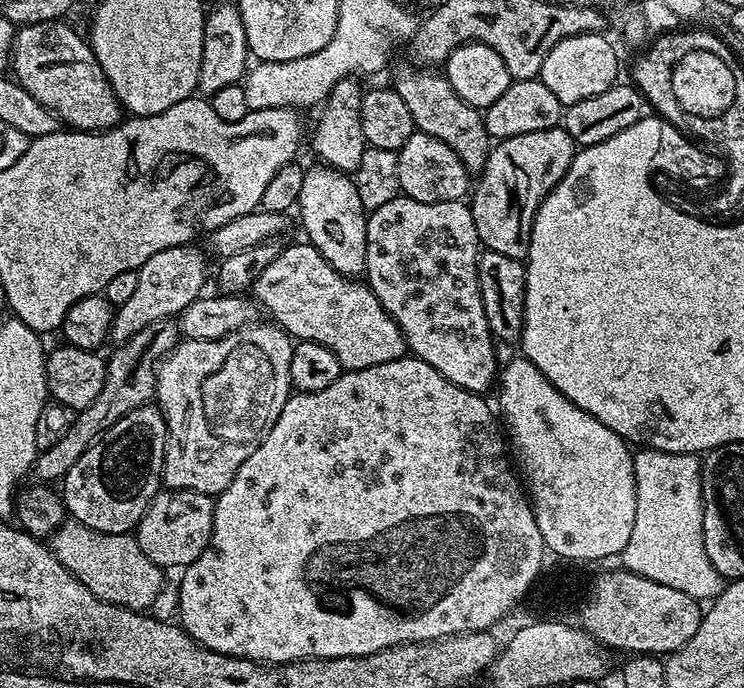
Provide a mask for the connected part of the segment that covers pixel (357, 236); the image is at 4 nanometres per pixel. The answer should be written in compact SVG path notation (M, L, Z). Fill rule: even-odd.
M327 166L309 167L302 178L302 194L298 205L300 224L307 243L313 244L338 274L359 277L366 266L366 226L368 213L358 198L356 181L349 173Z

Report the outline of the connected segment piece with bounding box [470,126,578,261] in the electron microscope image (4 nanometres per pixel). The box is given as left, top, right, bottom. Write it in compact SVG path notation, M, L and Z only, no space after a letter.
M562 126L506 138L489 151L487 164L478 178L480 182L477 186L475 183L470 192L474 230L478 230L478 238L487 251L527 261L536 212L558 186L566 170L570 170L570 162L577 151L578 145Z

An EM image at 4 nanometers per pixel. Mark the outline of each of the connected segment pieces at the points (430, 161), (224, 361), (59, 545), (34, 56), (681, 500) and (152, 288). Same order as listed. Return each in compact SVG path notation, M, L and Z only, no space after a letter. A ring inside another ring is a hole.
M414 131L396 153L398 182L401 193L418 202L454 202L464 200L470 192L470 173L462 158L438 138L422 131Z
M253 322L217 340L186 340L168 353L156 370L155 403L164 413L168 437L164 451L163 487L178 492L201 492L210 497L224 492L238 474L242 462L258 450L262 438L270 434L282 406L293 391L290 358L293 337L275 323Z
M65 522L52 533L50 547L70 574L74 574L100 600L108 604L118 604L122 608L148 610L160 596L164 588L165 569L155 564L138 546L131 535L111 536L105 532L95 532L85 524Z
M64 20L23 25L12 38L10 72L17 84L34 94L42 106L52 111L57 121L64 123L65 120L69 129L98 132L121 123L120 99L104 77L102 66L98 66L92 45Z
M640 448L633 455L636 509L634 530L622 553L623 567L642 578L660 582L688 594L692 600L711 602L726 583L706 554L702 530L704 499L699 455L674 454L657 448Z
M179 244L154 254L154 258L138 269L138 287L134 289L134 295L118 305L112 318L110 340L113 345L125 344L134 334L138 334L138 330L154 322L179 317L180 311L190 306L190 302L200 299L208 276L210 280L210 268L208 272L205 253L201 252L196 246Z

